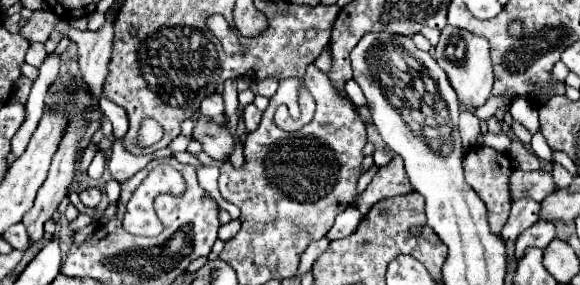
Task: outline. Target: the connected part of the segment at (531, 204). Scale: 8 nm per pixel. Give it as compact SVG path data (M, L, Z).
M520 198L520 200L512 202L508 222L504 224L504 230L500 232L500 238L506 244L506 262L508 264L514 260L516 238L522 234L522 230L526 230L538 222L538 210L540 210L540 204L530 198Z

